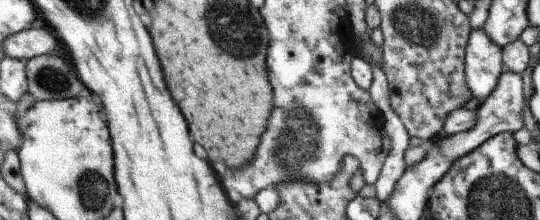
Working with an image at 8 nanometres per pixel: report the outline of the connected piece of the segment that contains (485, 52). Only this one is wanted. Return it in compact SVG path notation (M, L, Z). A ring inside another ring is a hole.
M483 28L470 30L465 54L466 84L471 97L482 101L497 84L503 71L502 48L495 46L483 32Z

